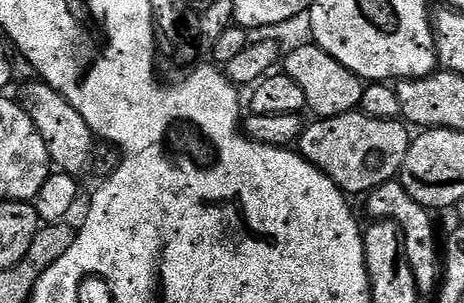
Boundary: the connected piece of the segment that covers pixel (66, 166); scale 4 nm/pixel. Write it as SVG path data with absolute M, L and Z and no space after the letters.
M32 79L21 89L19 102L25 109L27 115L31 117L31 122L35 123L39 135L46 141L52 164L62 173L70 173L72 177L80 178L81 173L89 169L89 164L93 161L93 141L95 134L89 130L83 115L63 99L59 91L55 91L51 86L46 85L40 79Z

